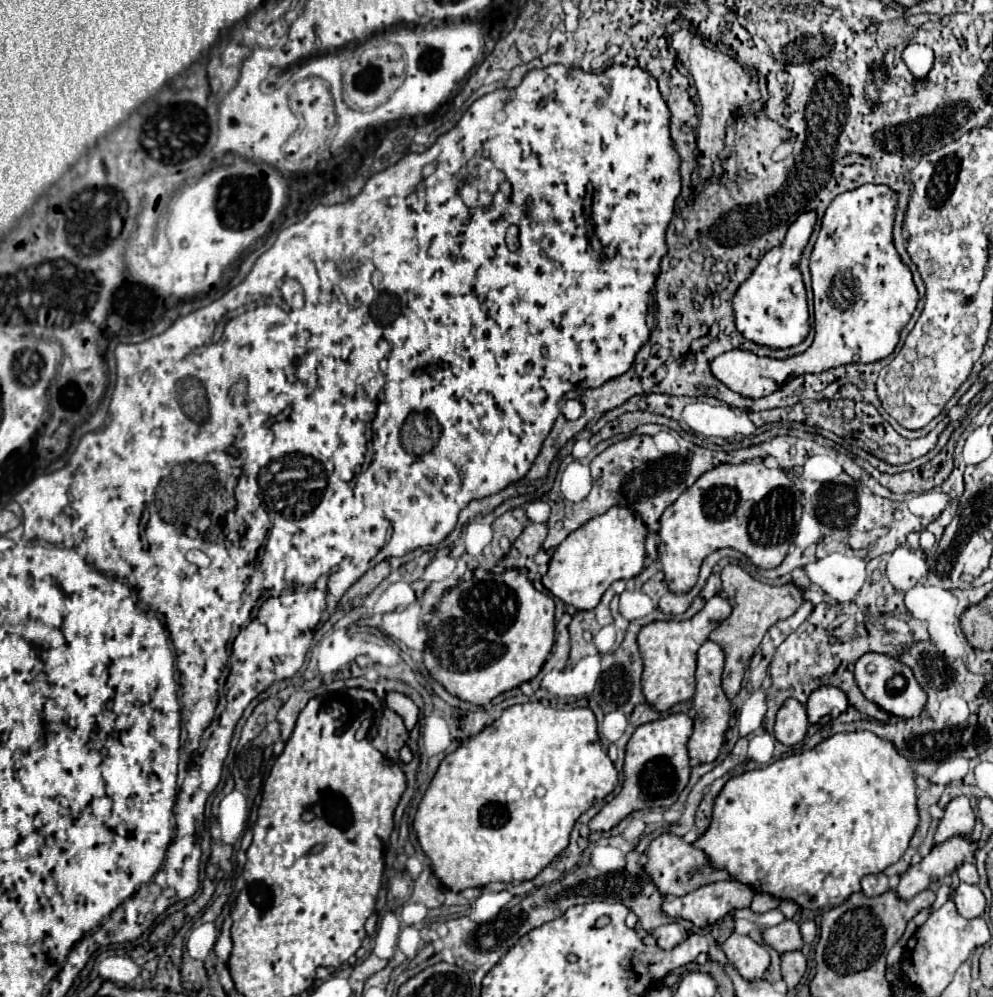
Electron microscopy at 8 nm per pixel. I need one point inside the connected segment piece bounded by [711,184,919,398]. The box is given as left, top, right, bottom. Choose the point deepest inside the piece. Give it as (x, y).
(864, 296)

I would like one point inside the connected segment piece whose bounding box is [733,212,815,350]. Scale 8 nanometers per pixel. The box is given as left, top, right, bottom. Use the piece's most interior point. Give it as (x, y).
(774, 314)

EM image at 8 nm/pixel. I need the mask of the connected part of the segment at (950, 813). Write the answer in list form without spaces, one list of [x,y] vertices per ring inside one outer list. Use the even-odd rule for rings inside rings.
[[[967,796],[953,798],[945,808],[945,816],[939,820],[935,832],[935,844],[943,844],[953,836],[971,836],[973,824],[975,824],[975,814],[969,798]]]

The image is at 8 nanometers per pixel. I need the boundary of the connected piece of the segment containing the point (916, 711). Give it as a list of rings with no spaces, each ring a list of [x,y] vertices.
[[[863,654],[855,666],[855,682],[859,686],[859,690],[865,694],[867,700],[871,700],[873,704],[877,704],[879,708],[883,708],[885,712],[899,716],[899,718],[913,718],[919,716],[925,702],[927,702],[927,694],[921,690],[921,686],[917,684],[913,672],[909,666],[905,666],[899,658],[895,656],[887,656],[887,654]]]

